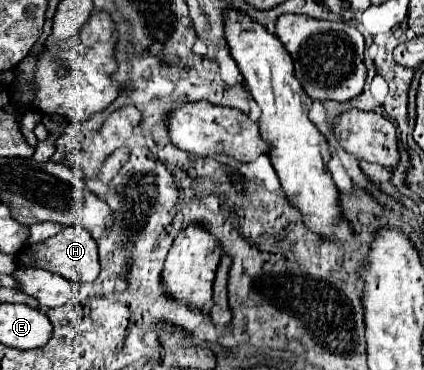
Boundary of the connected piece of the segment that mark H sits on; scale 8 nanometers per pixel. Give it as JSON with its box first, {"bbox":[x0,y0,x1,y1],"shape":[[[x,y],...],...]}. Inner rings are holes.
{"bbox":[16,226,100,282],"shape":[[[66,226],[58,232],[58,236],[52,236],[50,240],[44,240],[42,246],[36,244],[38,248],[24,248],[22,252],[18,252],[16,262],[18,266],[32,266],[32,268],[44,268],[48,272],[60,274],[68,280],[76,280],[76,282],[92,282],[98,278],[100,272],[100,264],[98,264],[98,244],[96,240],[90,236],[90,232],[80,226]],[[40,254],[44,256],[40,262]]]}

